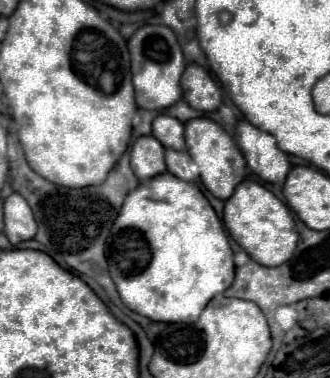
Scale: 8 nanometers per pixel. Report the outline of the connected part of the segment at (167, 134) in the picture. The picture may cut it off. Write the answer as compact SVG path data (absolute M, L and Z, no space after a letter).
M160 114L152 122L152 136L172 150L184 150L184 124L178 118Z

